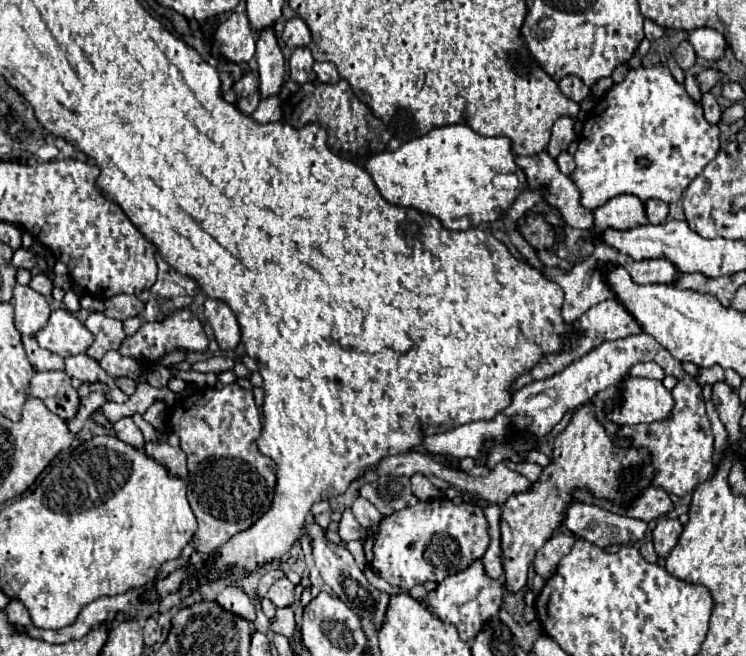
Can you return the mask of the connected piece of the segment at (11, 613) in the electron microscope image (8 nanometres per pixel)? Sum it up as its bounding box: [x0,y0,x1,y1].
[6,598,32,628]

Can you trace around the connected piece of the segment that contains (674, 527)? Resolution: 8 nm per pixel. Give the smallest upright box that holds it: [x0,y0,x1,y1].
[652,516,682,558]

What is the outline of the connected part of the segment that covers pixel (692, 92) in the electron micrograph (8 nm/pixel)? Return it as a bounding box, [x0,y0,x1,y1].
[684,76,702,102]

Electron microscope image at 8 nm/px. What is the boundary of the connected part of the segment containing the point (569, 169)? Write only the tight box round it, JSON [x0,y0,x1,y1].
[556,152,576,174]

